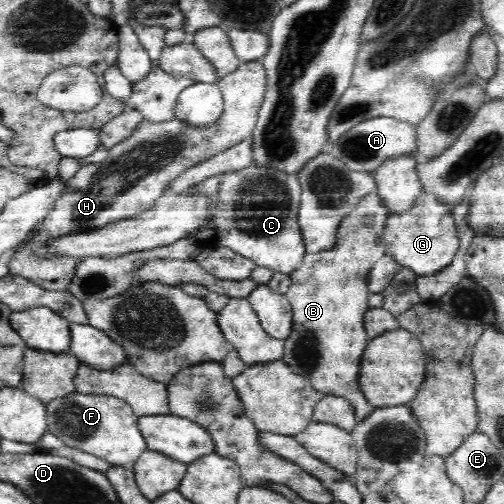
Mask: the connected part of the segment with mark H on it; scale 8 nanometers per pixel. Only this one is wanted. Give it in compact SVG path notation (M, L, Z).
M243 61L234 72L227 74L216 84L223 96L224 113L212 127L200 129L200 127L188 126L188 123L182 123L176 119L166 123L142 123L129 138L108 149L108 156L103 162L82 165L77 170L76 176L68 182L67 192L56 200L56 206L52 208L52 212L39 224L35 235L10 260L9 272L30 279L46 290L68 291L76 272L76 266L80 266L84 259L73 258L73 256L48 258L48 255L45 255L44 247L48 245L48 242L55 241L56 238L67 237L68 234L90 232L90 230L100 229L102 226L112 225L114 222L124 221L142 214L156 202L157 198L168 194L170 184L180 176L181 172L204 162L204 160L218 156L220 152L226 152L226 150L238 146L246 138L250 139L258 122L258 111L267 90L263 61Z

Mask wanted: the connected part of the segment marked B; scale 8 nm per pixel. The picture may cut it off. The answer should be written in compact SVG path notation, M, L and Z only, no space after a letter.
M378 194L362 198L356 208L340 223L332 248L307 254L302 265L289 274L291 284L285 293L292 305L293 326L291 334L284 339L284 354L281 360L292 369L292 372L308 377L313 388L320 393L348 401L355 410L358 423L366 420L376 410L376 405L368 401L360 391L359 374L360 360L370 339L364 328L364 316L370 307L369 296L372 293L367 287L367 280L369 270L380 258L387 255L382 235L389 213L381 204Z

